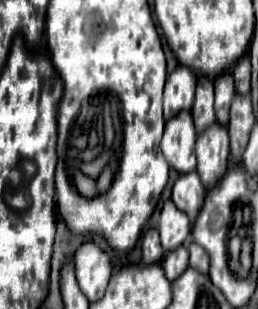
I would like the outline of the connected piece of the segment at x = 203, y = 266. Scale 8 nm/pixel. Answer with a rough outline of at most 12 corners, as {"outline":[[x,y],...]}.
{"outline":[[194,242],[188,244],[190,266],[208,274],[210,258],[206,250]]}

